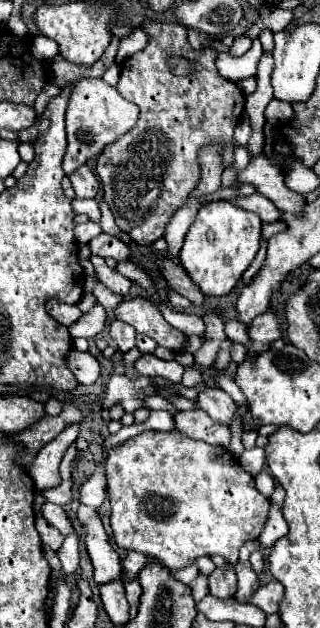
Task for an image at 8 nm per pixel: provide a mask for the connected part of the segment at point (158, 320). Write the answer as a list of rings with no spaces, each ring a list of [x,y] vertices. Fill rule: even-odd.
[[[124,299],[116,307],[116,319],[132,325],[136,333],[144,333],[152,337],[158,345],[168,347],[172,351],[180,351],[184,345],[184,335],[170,327],[162,313],[146,299]]]

